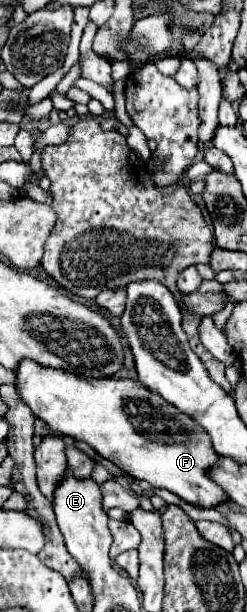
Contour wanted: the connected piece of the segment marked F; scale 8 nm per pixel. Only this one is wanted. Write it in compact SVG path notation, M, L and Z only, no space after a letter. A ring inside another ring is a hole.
M25 359L17 371L17 389L31 411L55 433L85 441L127 475L147 481L157 489L167 489L183 501L203 509L217 507L229 499L207 475L219 461L207 431L193 417L169 405L159 393L149 391L139 381L115 377L85 379L69 371L39 367L39 363ZM133 409L135 427L127 415L133 413Z

